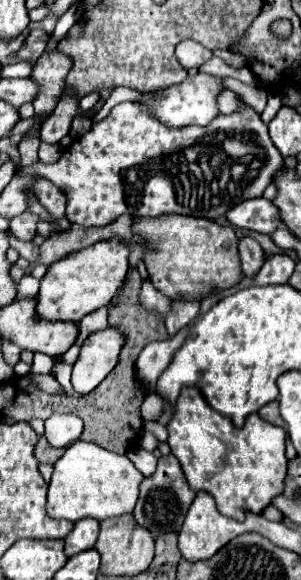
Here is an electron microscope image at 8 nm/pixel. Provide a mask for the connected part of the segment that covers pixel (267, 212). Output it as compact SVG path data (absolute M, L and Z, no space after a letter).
M264 197L248 199L240 205L234 205L228 211L226 219L236 227L252 229L258 233L274 233L282 225L280 209L270 199Z

